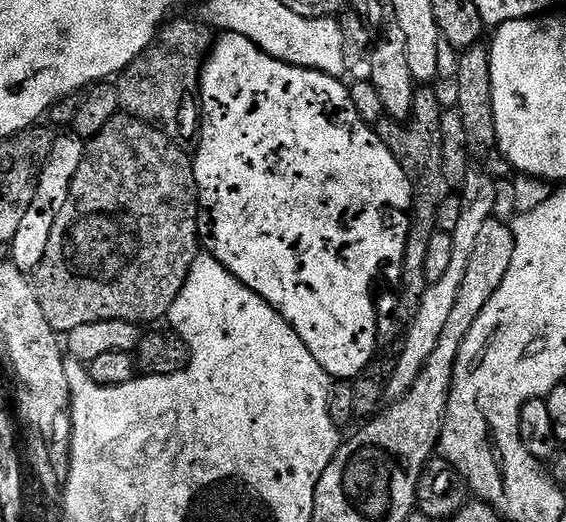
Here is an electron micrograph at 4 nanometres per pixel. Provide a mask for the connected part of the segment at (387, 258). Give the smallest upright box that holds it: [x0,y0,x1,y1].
[193,31,414,379]

